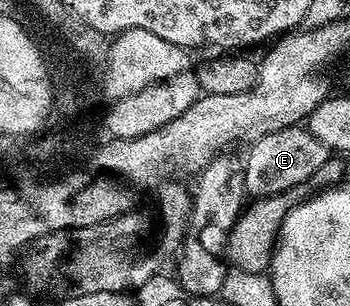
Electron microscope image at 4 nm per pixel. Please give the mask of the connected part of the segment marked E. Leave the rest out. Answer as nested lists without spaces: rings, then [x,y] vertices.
[[[306,126],[273,130],[273,134],[265,134],[248,148],[251,149],[245,155],[243,174],[246,195],[251,198],[276,196],[290,188],[302,189],[333,156],[325,142],[321,142],[321,138],[313,135]]]

